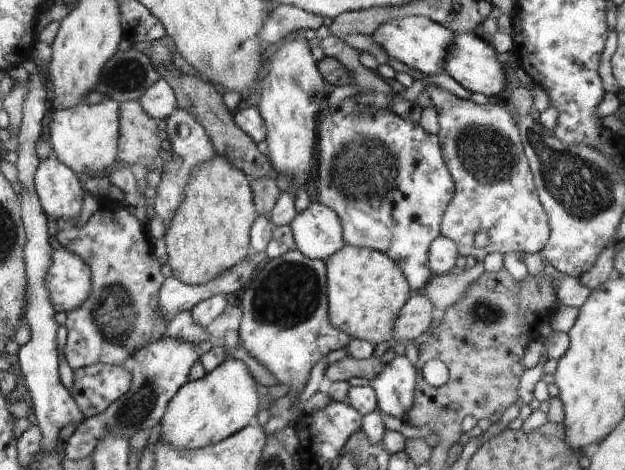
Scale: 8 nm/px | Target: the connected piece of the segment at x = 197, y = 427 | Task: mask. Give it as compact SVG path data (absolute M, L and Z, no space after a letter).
M226 357L217 369L207 372L203 378L188 381L176 393L160 420L158 441L169 443L175 449L203 449L208 445L220 444L249 426L249 421L259 415L259 401L257 383L249 373L247 364L243 360Z

